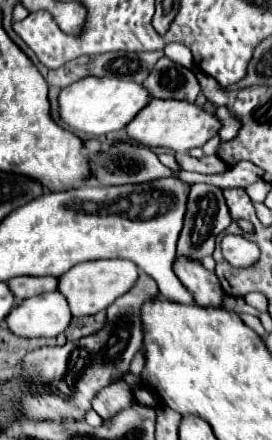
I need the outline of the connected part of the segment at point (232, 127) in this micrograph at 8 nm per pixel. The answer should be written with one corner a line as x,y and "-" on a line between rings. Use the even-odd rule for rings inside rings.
225,106
217,108
217,116
219,116
219,120
223,122
223,128
221,128
221,132
219,132
221,142
229,142
229,140
233,140
233,138
237,136
239,128
241,128
239,120
237,120
237,118
231,114
231,110
225,108

